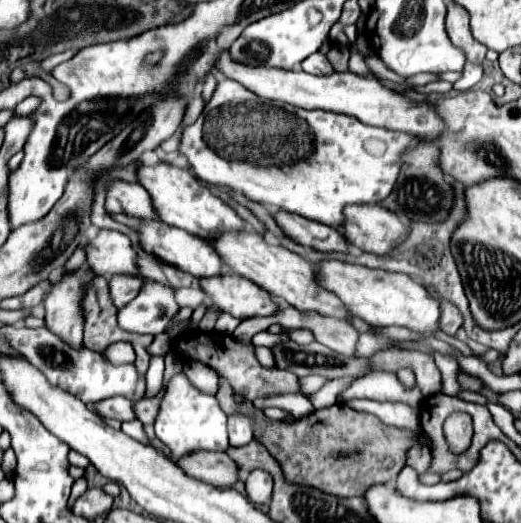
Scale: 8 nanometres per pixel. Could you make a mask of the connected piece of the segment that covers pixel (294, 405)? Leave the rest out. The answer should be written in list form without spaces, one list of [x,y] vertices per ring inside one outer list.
[[[279,395],[279,397],[269,397],[269,399],[255,399],[253,405],[261,411],[267,407],[277,407],[293,415],[293,419],[301,419],[311,413],[311,403],[307,401],[305,395]]]

